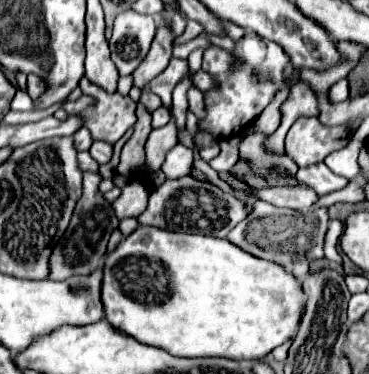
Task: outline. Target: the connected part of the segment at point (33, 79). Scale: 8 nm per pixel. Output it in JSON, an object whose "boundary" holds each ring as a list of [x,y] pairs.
{"boundary":[[[28,75],[28,95],[33,100],[38,99],[46,89],[48,89],[48,85],[44,83],[44,79],[40,79],[38,75]]]}

